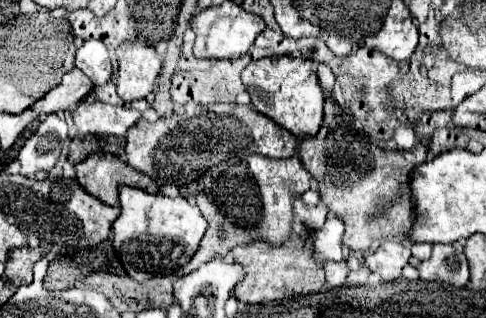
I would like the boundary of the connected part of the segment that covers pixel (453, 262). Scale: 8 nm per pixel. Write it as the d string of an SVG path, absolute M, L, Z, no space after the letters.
M434 244L432 256L418 266L422 280L438 280L454 286L466 286L470 278L468 260L464 252L456 252L452 244Z

